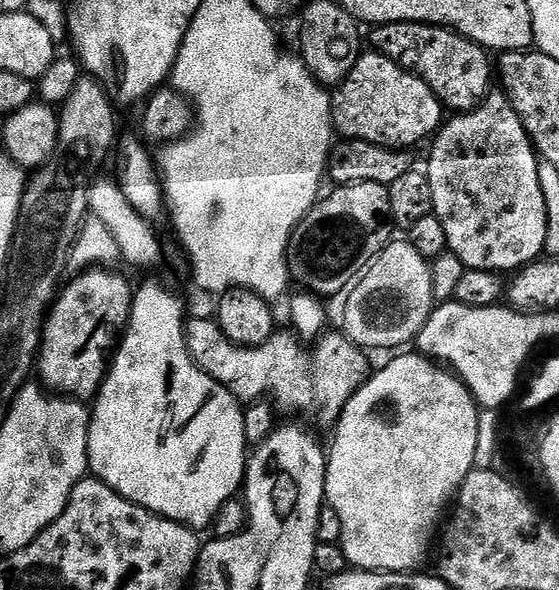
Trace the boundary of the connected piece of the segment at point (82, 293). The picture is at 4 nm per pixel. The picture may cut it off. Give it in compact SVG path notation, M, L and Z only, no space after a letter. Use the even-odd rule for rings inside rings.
M88 267L76 272L76 277L58 290L45 318L37 377L39 373L38 380L56 395L72 399L96 396L107 374L109 358L131 317L133 285L107 268L111 267Z

